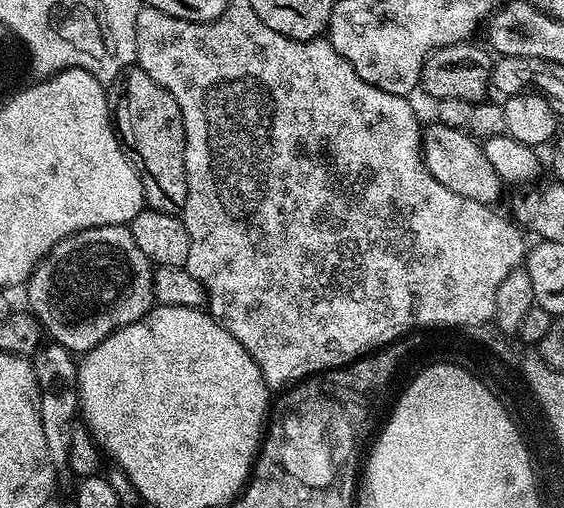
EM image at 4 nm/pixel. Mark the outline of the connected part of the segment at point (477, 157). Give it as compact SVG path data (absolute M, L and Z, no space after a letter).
M439 121L432 123L423 128L421 154L434 181L438 181L438 185L446 185L446 189L458 193L458 197L470 197L470 201L485 205L499 204L502 180L498 177L494 165L486 161L486 153L483 152L481 144L461 128L446 126Z

